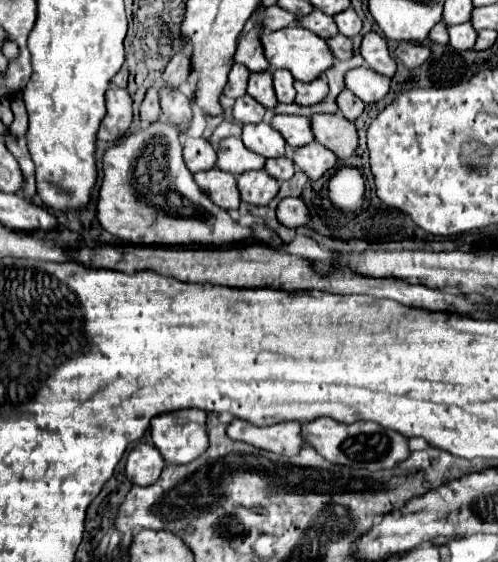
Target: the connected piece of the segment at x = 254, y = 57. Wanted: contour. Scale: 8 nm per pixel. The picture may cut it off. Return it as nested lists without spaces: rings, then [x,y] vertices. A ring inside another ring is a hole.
[[[255,25],[249,35],[245,39],[239,41],[237,51],[233,55],[233,63],[241,63],[245,65],[251,73],[259,73],[269,69],[269,63],[265,61],[263,49],[261,49],[261,41],[259,41],[259,25]]]

